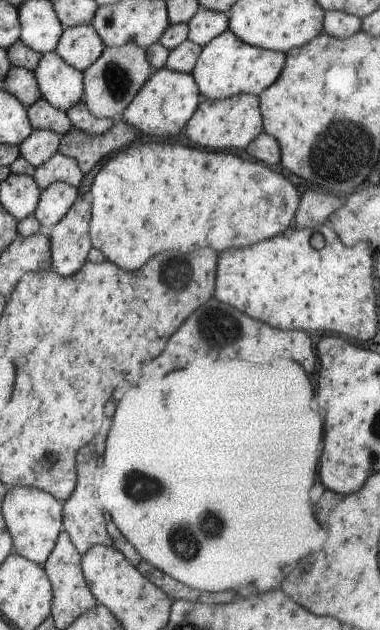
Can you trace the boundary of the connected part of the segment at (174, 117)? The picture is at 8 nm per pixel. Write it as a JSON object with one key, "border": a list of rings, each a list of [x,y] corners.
{"border":[[[165,66],[156,69],[153,76],[137,92],[136,98],[128,104],[128,108],[121,114],[120,118],[126,120],[133,128],[137,128],[143,134],[169,138],[179,133],[202,102],[203,94],[200,92],[192,73],[177,72]]]}

